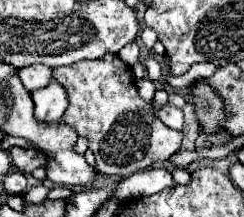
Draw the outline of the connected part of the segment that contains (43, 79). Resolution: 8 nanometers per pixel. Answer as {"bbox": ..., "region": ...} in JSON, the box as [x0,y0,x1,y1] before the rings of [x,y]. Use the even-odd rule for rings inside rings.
{"bbox":[18,64,52,92],"region":[[[34,64],[18,70],[18,76],[20,76],[20,82],[28,88],[28,92],[34,92],[38,88],[44,88],[50,82],[52,70],[42,64]]]}

